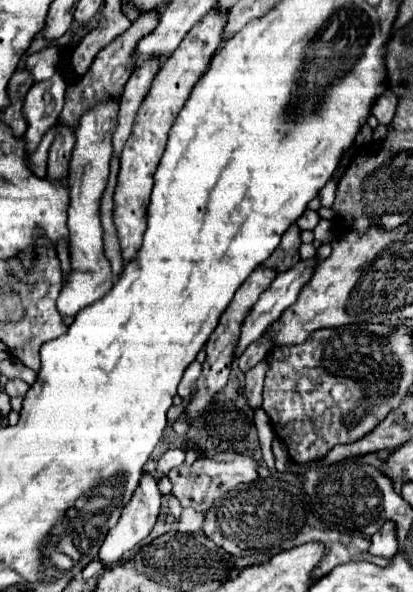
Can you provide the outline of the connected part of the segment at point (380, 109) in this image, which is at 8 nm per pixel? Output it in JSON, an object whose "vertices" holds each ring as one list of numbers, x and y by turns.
{"vertices":[[387,90,387,92,375,102,375,106,373,106,373,116,377,116,381,124,389,124,389,122,393,120,393,116,395,116,395,108,397,108,397,96,395,96,391,90]]}

